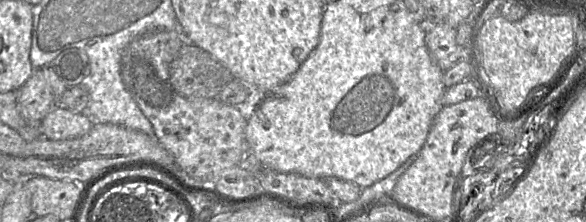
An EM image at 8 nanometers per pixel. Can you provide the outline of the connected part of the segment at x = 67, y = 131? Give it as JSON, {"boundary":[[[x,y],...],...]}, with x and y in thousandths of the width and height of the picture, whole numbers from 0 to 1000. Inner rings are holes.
{"boundary":[[[96,482],[70,545],[70,599],[84,631],[116,631],[142,613],[157,568],[140,509]]]}

